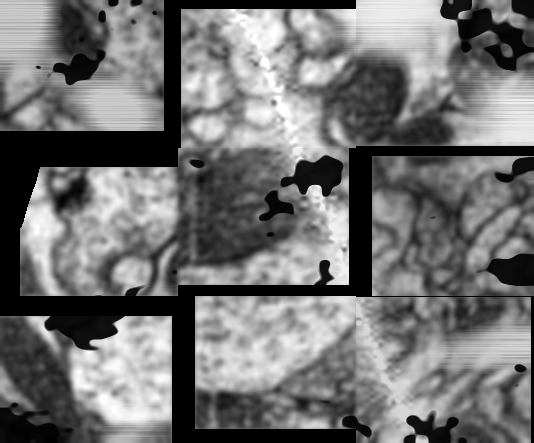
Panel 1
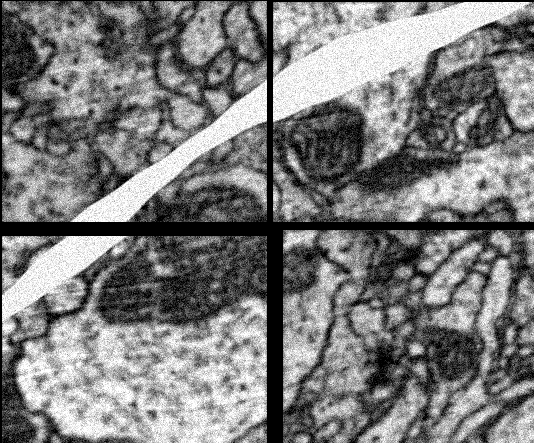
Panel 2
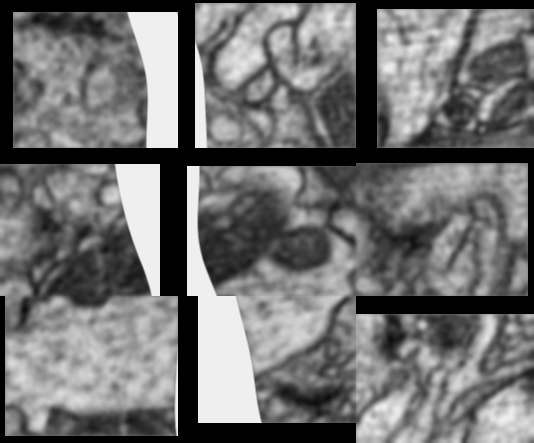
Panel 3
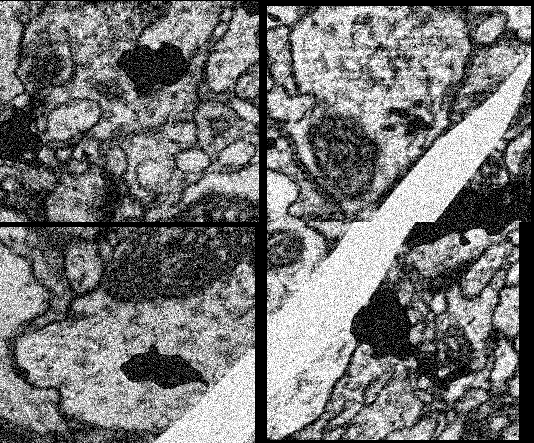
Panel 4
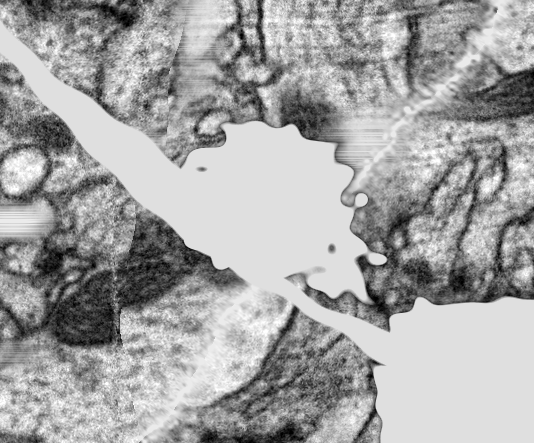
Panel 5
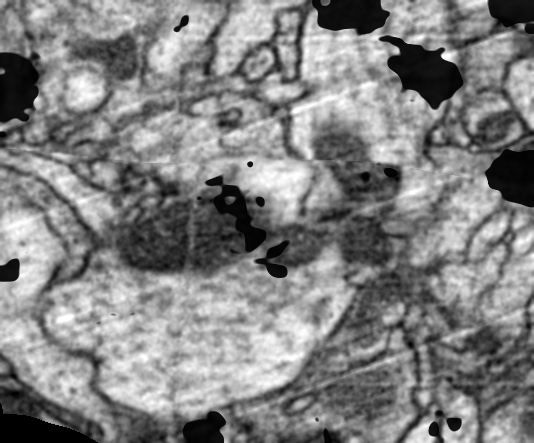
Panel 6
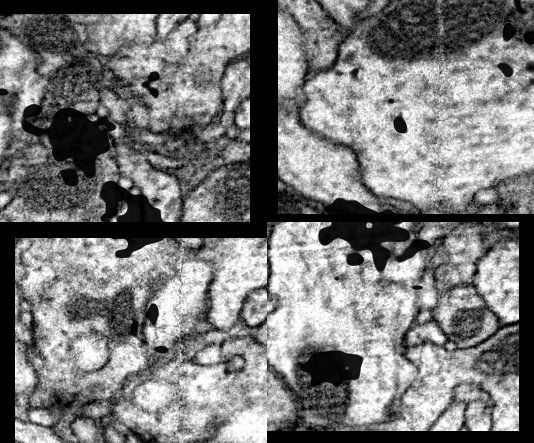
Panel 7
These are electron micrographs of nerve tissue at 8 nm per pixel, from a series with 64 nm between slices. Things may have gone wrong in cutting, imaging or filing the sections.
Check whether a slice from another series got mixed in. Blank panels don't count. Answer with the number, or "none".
none

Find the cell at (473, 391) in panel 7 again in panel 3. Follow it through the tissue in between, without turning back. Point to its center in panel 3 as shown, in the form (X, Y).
(483, 208)

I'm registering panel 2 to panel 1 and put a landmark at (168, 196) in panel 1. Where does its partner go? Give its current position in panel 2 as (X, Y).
(85, 181)

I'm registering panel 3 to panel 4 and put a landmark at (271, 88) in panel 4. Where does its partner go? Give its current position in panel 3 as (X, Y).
(272, 87)

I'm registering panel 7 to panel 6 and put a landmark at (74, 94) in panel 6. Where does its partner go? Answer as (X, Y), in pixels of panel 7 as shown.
(77, 354)

